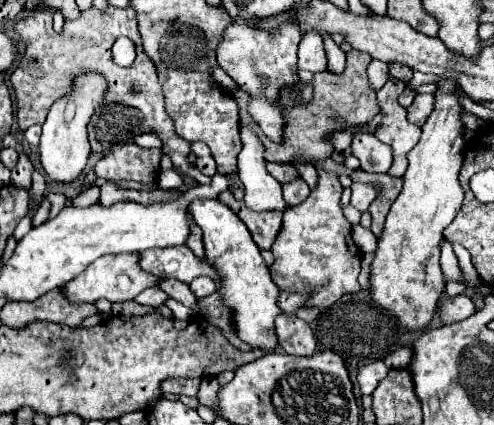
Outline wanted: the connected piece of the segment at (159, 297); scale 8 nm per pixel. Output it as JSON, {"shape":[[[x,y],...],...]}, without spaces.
{"shape":[[[156,286],[156,288],[148,288],[148,290],[144,290],[144,292],[136,298],[136,302],[138,302],[138,304],[152,306],[152,308],[162,306],[166,300],[168,300],[168,294],[166,294],[166,292],[162,292],[158,286]]]}

